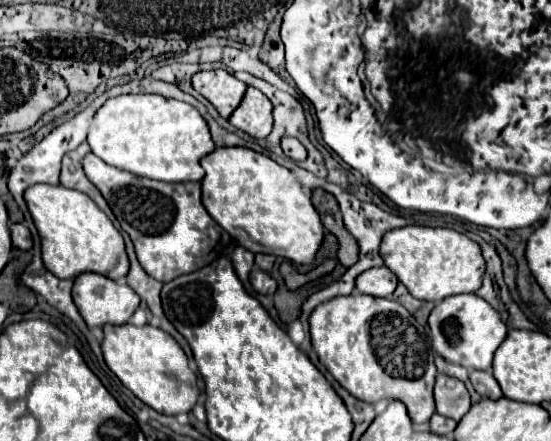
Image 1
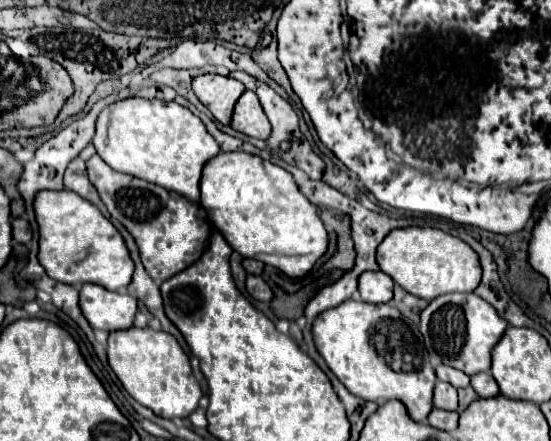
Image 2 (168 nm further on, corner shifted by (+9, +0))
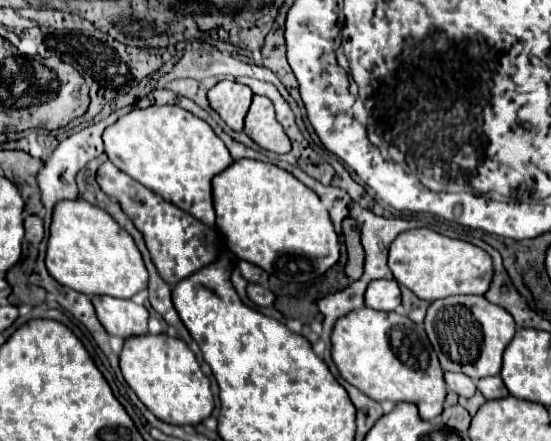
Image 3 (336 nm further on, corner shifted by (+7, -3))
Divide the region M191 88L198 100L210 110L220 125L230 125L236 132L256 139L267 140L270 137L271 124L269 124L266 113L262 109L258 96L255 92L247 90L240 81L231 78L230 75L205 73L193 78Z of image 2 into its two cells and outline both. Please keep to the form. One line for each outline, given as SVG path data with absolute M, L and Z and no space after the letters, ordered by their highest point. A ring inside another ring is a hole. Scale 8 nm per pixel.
M205 73L193 78L191 88L220 125L229 125L235 104L247 88L230 75Z
M247 89L237 100L229 125L236 132L261 140L267 140L271 133L271 124L262 109L258 96Z

